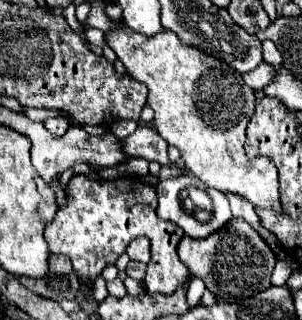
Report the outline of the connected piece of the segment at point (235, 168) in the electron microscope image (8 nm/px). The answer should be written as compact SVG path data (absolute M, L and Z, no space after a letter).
M121 22L119 28L105 32L105 42L123 62L129 76L147 86L149 90L147 104L155 112L153 126L157 128L157 132L169 146L177 146L181 150L181 158L191 174L195 174L199 180L203 180L211 188L243 196L253 206L281 212L277 168L269 160L247 158L243 150L245 128L255 110L255 92L243 82L243 76L237 70L233 70L229 64L221 62L219 58L195 46L183 44L177 38L177 34L169 30L161 30L155 36L145 36L145 34L131 30L125 22Z

